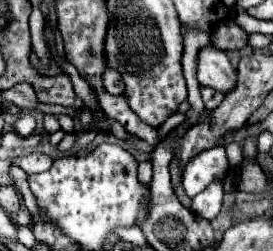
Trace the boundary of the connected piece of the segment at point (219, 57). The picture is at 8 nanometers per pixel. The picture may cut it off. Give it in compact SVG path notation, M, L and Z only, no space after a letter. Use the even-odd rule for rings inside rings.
M206 46L198 56L198 82L200 86L228 94L236 86L236 68L222 50Z

